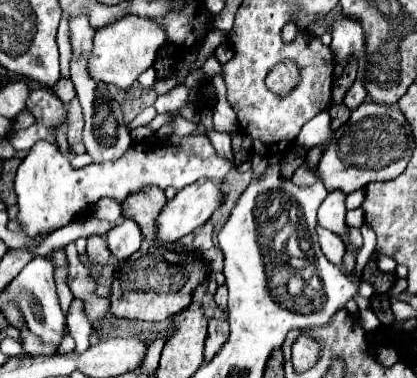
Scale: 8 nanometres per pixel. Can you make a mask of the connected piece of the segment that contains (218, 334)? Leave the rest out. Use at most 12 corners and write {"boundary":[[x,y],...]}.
{"boundary":[[212,317],[204,347],[206,361],[228,337],[228,321]]}

